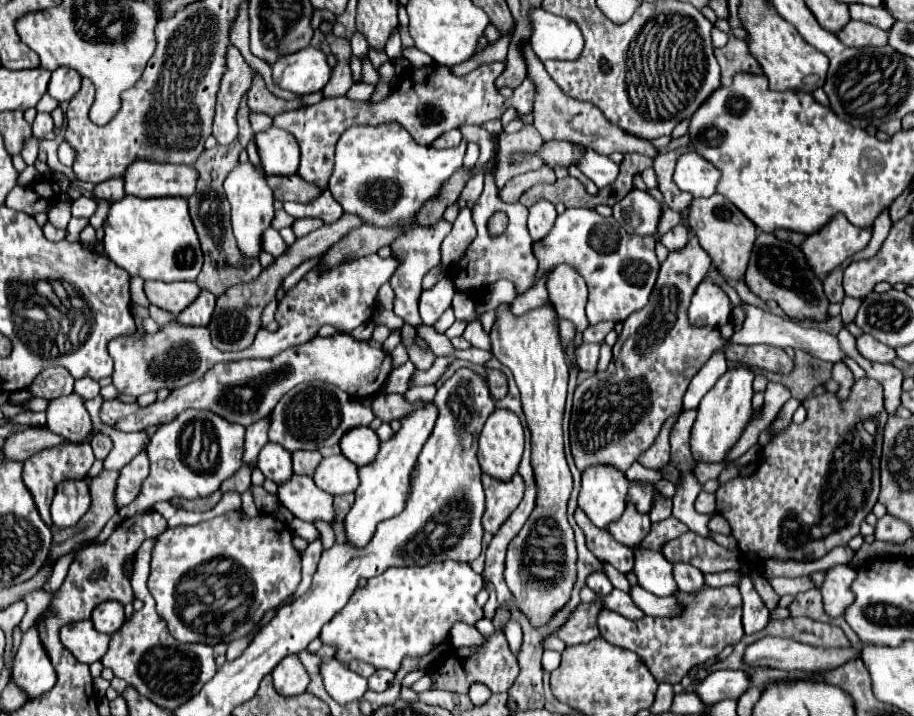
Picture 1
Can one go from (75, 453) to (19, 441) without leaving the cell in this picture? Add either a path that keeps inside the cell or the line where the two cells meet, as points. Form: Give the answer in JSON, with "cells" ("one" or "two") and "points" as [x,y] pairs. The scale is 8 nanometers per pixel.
{"cells":"two","points":[[23,461],[26,460],[26,458],[29,458],[32,454],[34,454],[34,452],[42,451],[44,448],[53,445],[63,444],[67,441]]}

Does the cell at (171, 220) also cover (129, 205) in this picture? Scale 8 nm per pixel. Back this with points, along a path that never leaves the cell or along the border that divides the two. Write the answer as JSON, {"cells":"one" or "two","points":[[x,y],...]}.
{"cells":"one","points":[[150,216]]}

